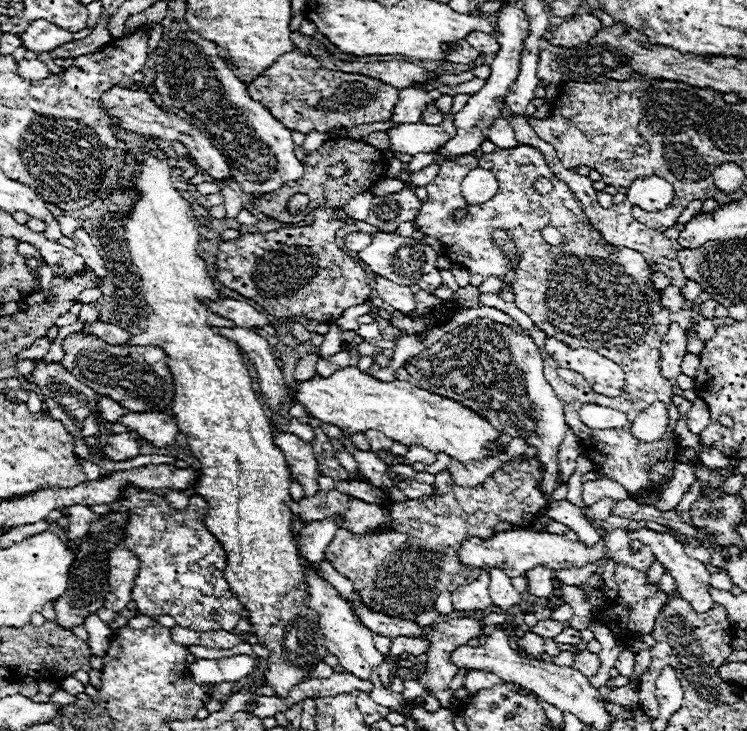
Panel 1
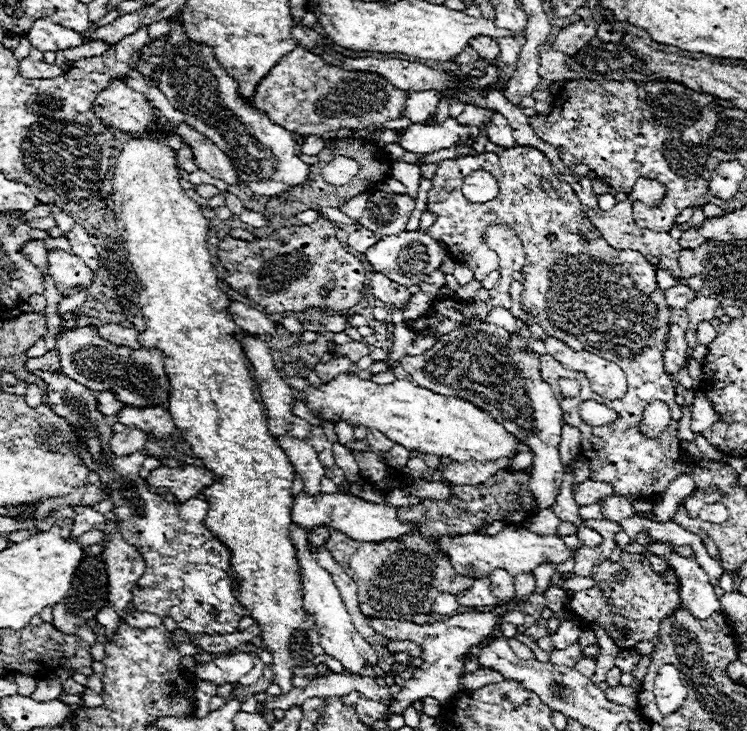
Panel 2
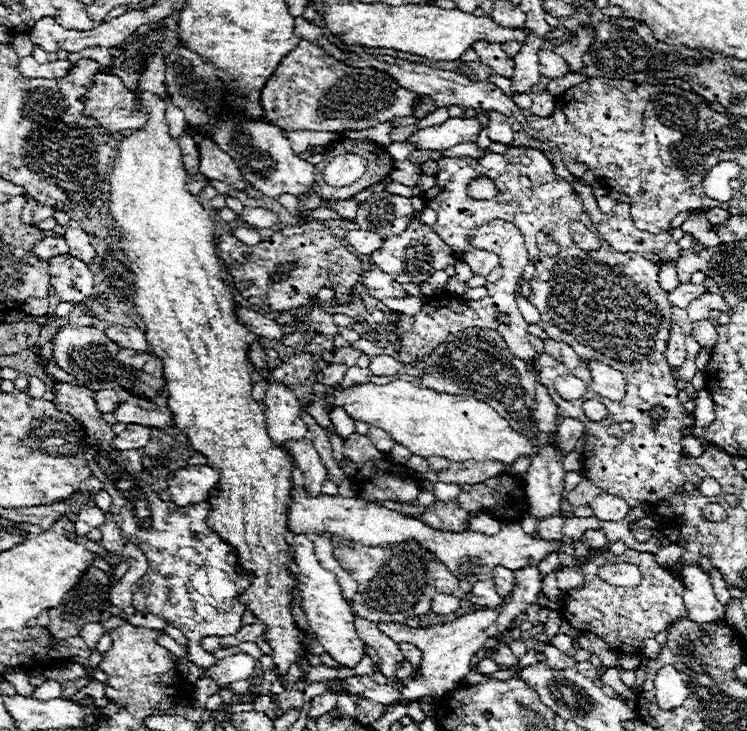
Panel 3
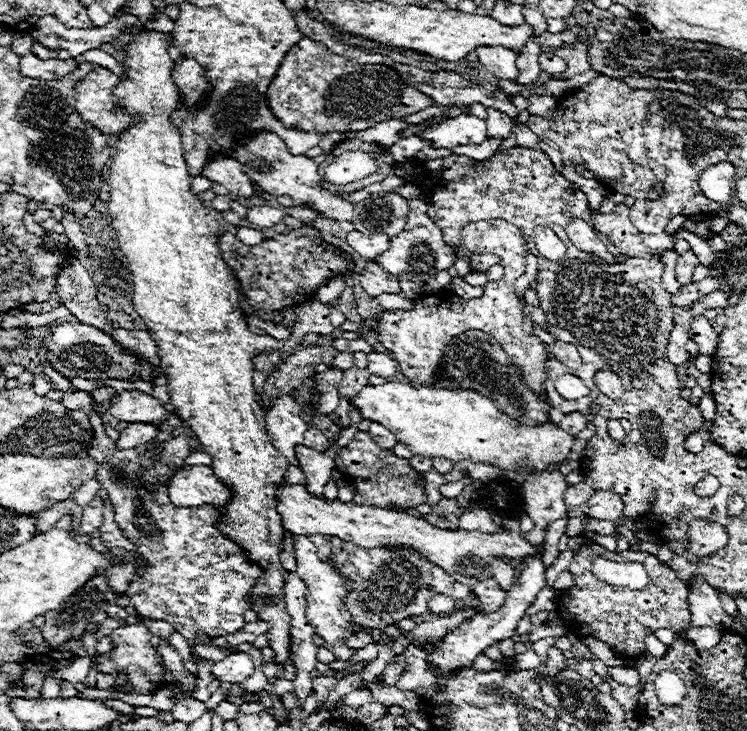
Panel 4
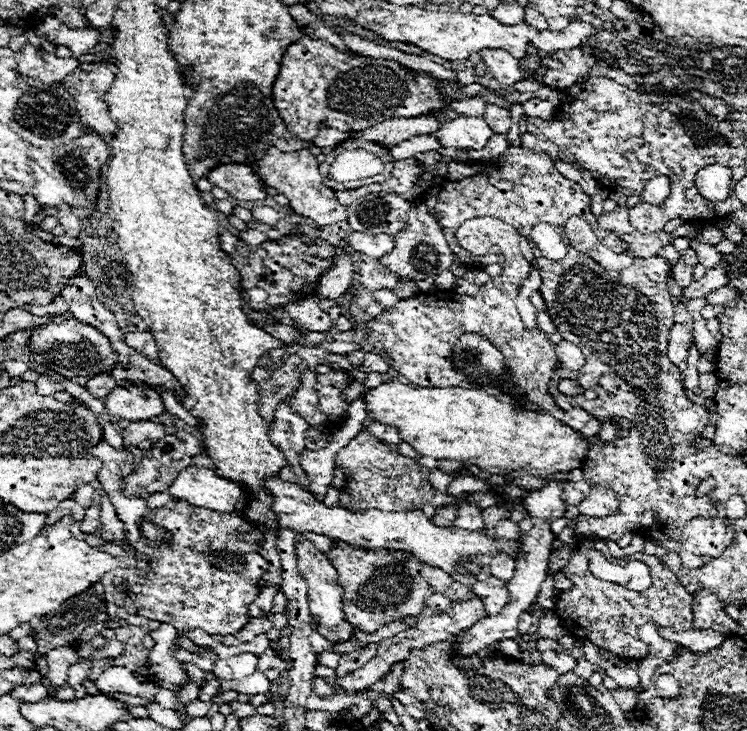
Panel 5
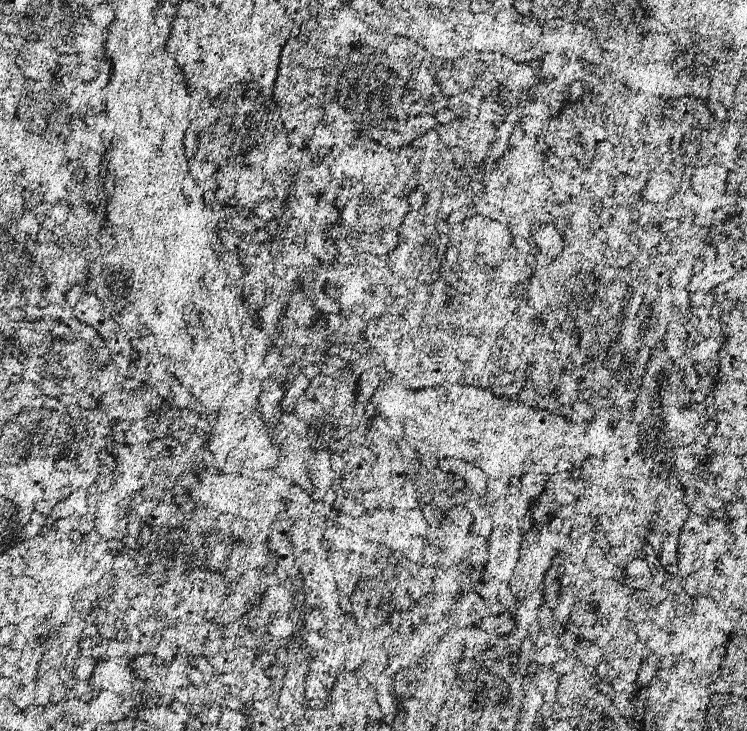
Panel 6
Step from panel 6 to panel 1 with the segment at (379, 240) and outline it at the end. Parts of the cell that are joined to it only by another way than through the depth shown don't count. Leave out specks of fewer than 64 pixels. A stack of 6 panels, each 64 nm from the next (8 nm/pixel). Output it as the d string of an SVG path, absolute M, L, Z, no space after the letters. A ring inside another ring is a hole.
M352 232L344 238L344 244L348 246L348 250L352 252L360 252L364 250L364 246L368 246L372 242L372 234L366 234L366 232Z

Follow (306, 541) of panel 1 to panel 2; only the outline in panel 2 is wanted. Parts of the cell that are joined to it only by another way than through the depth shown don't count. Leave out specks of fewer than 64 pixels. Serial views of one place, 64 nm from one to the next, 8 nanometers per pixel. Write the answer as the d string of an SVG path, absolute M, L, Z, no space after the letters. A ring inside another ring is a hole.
M326 526L312 528L312 530L310 530L310 546L312 546L312 548L320 546L322 542L328 540L328 536L330 536L330 528L326 528Z

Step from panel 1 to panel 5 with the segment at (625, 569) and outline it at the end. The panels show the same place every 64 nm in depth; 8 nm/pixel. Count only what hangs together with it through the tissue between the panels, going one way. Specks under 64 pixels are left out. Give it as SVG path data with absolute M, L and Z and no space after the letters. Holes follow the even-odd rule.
M598 536L584 538L576 550L570 550L570 562L566 564L562 574L572 582L572 586L560 592L556 606L554 606L562 628L576 634L578 638L586 638L586 626L588 626L590 628L588 638L596 638L590 642L608 650L608 654L612 654L612 656L636 658L636 660L644 658L648 654L648 648L640 648L640 640L638 640L640 624L656 622L658 626L668 626L674 632L692 628L692 594L688 594L684 590L684 586L680 584L676 574L670 568L666 568L666 564L660 558L648 556L642 552L632 554L628 558L628 560L646 562L650 566L650 574L652 574L652 588L648 588L644 592L634 592L634 590L628 590L626 586L620 586L614 582L604 582L590 574L586 552L592 548L600 550L608 560L612 560L606 542ZM656 570L662 570L662 576L656 576Z

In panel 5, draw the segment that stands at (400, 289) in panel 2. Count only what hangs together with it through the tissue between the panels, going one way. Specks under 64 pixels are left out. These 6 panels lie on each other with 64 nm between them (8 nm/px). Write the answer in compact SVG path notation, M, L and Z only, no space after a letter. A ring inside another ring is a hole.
M360 256L358 274L360 274L362 286L368 288L368 290L376 290L376 288L396 288L396 284L398 284L396 274L392 274L386 266L380 266L380 260L376 260L376 258Z

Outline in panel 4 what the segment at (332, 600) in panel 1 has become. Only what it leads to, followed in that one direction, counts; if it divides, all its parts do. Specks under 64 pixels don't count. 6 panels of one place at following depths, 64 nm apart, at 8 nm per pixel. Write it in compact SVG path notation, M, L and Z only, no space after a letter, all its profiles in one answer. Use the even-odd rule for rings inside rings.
M294 536L294 554L296 554L296 564L298 564L298 574L300 578L306 582L306 614L308 620L314 626L314 632L318 636L322 636L326 640L326 648L338 658L338 660L348 660L354 650L346 648L344 642L348 638L348 634L354 632L354 624L352 618L346 610L344 604L344 596L346 596L346 588L344 582L340 578L340 574L336 570L332 570L330 564L322 562L316 554L316 546L306 538L306 536Z

